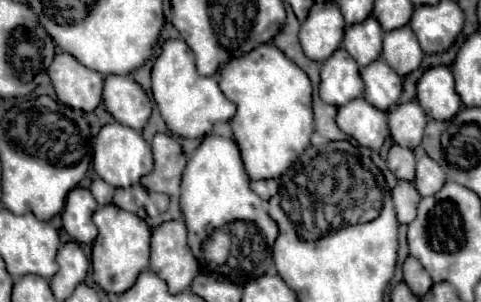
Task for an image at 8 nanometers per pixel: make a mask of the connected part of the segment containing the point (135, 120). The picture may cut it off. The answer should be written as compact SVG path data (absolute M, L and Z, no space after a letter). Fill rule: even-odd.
M107 76L103 104L117 122L133 130L141 130L151 116L151 100L131 76Z

